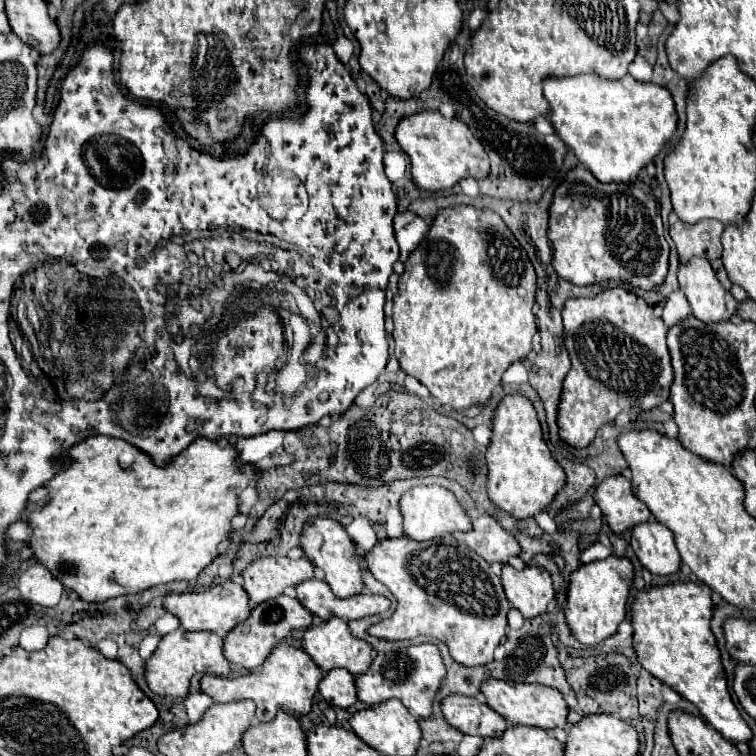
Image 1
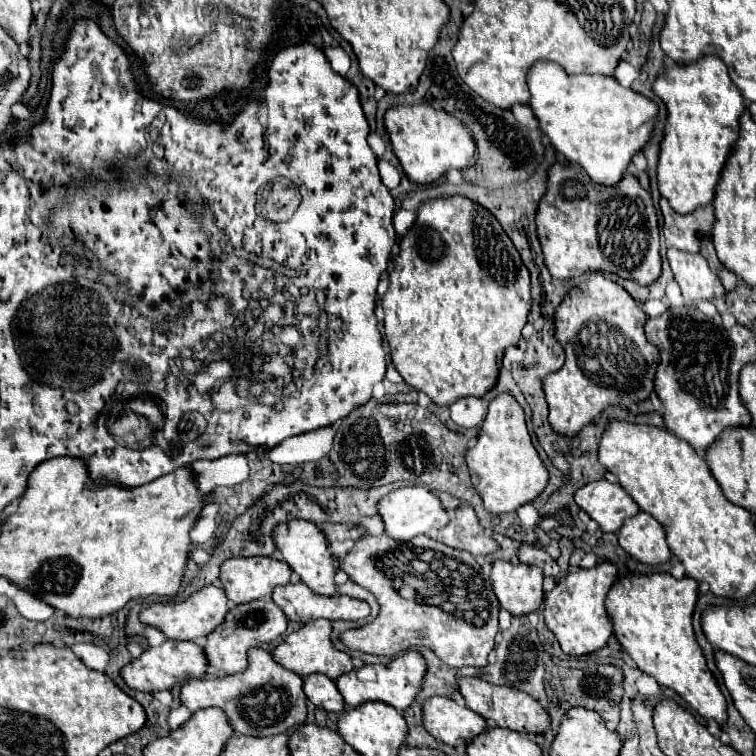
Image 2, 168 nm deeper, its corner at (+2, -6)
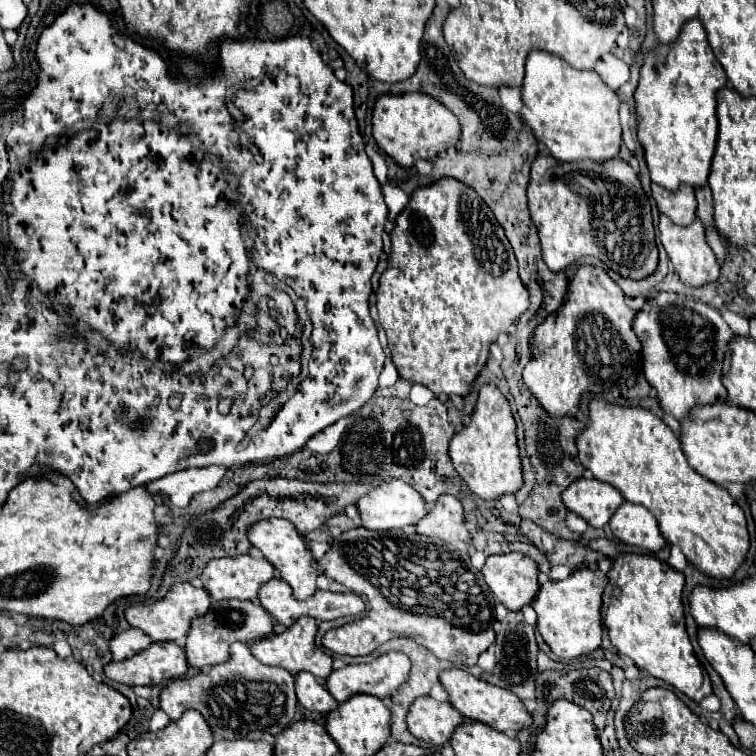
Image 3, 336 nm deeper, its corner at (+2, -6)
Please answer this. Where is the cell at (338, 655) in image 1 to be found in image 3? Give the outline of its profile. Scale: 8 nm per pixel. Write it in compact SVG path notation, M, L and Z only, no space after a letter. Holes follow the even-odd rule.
M300 618L296 624L292 624L286 632L282 634L272 634L264 640L258 640L250 646L252 654L256 656L256 660L260 660L262 664L268 666L280 666L286 668L292 674L298 674L302 670L312 672L316 678L326 680L328 674L332 672L332 656L326 654L320 646L316 646L316 634L318 634L318 624L314 618Z

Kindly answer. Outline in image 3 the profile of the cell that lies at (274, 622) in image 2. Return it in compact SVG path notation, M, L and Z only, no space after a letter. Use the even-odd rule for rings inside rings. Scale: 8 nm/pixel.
M224 600L224 602L212 602L212 608L204 618L192 620L190 634L186 638L186 656L188 664L196 666L200 670L206 670L216 664L224 664L230 658L230 646L232 642L256 642L274 632L272 628L272 616L264 610L260 604L242 602L242 600Z

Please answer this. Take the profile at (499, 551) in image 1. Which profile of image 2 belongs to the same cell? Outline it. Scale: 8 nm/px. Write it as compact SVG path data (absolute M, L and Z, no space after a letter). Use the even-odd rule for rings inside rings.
M462 502L454 518L438 530L436 540L458 550L466 550L474 556L486 556L498 550L498 544L486 534L486 530L480 526L474 510L470 504Z

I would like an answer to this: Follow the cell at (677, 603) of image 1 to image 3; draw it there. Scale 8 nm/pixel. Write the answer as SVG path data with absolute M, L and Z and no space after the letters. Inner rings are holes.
M622 554L608 572L602 622L620 654L626 654L640 670L668 682L698 704L712 694L712 684L696 660L686 632L682 590L684 574L666 566L666 562L644 554Z

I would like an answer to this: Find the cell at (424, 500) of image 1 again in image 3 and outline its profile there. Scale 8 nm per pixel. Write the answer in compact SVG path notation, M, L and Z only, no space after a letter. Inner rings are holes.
M386 480L378 488L368 492L366 496L362 496L358 500L358 510L362 516L362 526L368 530L376 530L376 532L402 530L406 526L420 522L420 518L424 518L424 514L428 514L424 498L416 490L412 490L412 486L408 486L406 482L400 482L400 480Z

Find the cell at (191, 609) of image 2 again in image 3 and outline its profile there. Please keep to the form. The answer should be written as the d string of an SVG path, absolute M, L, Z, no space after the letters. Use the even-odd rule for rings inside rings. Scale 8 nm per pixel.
M180 582L166 594L166 598L162 598L162 600L158 600L154 604L130 606L126 610L126 620L128 620L130 626L144 630L152 638L152 642L172 640L172 642L180 642L182 644L186 640L186 636L188 636L192 618L204 616L208 612L210 600L212 598L210 598L210 594L204 588L196 588L190 582Z

